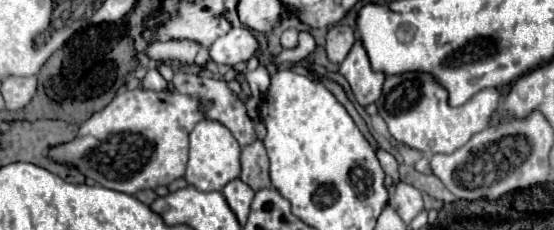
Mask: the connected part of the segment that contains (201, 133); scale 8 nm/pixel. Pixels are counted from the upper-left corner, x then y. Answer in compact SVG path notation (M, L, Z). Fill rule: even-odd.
M202 120L190 132L190 160L186 180L198 190L222 190L230 180L240 176L240 144L232 132L218 120Z

